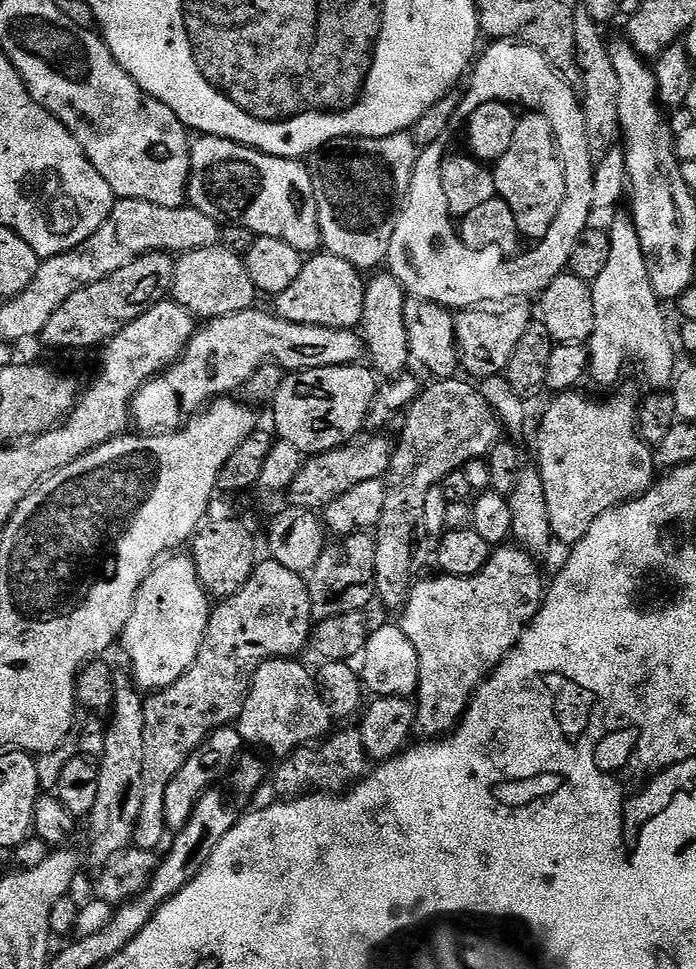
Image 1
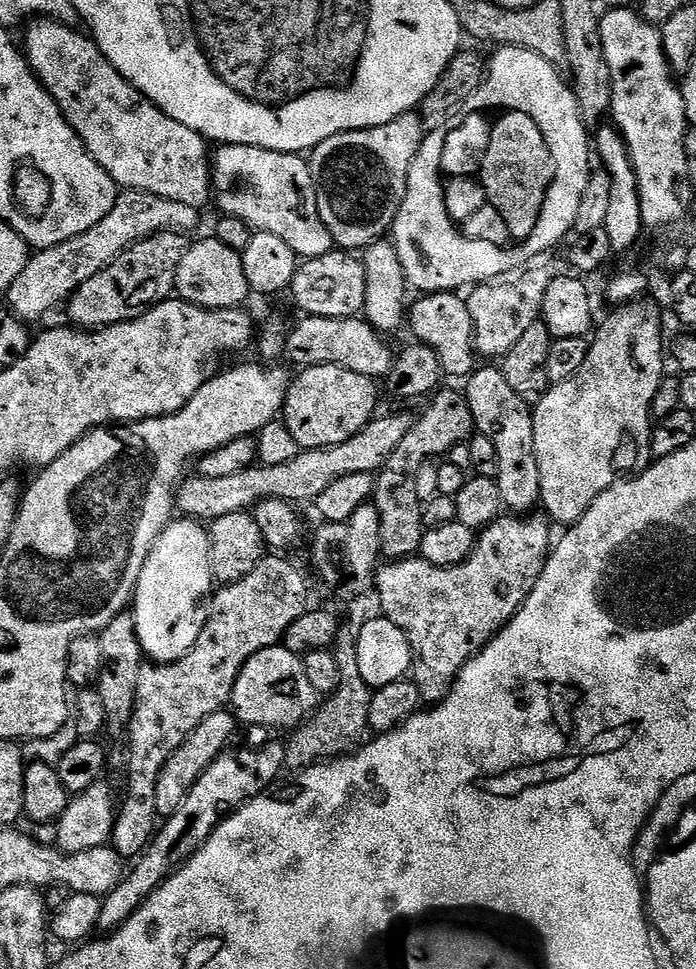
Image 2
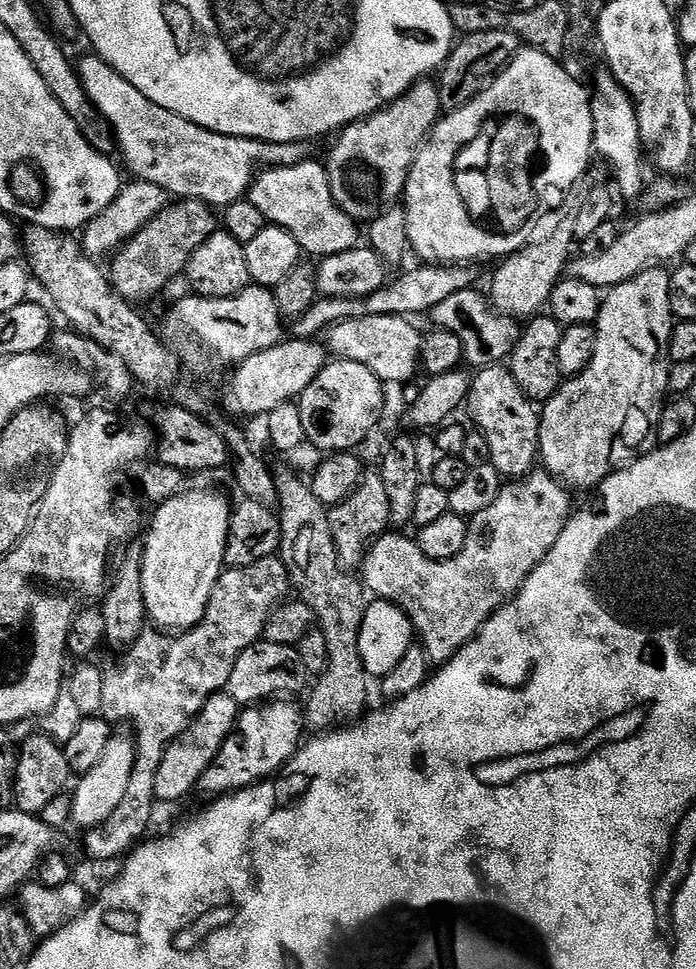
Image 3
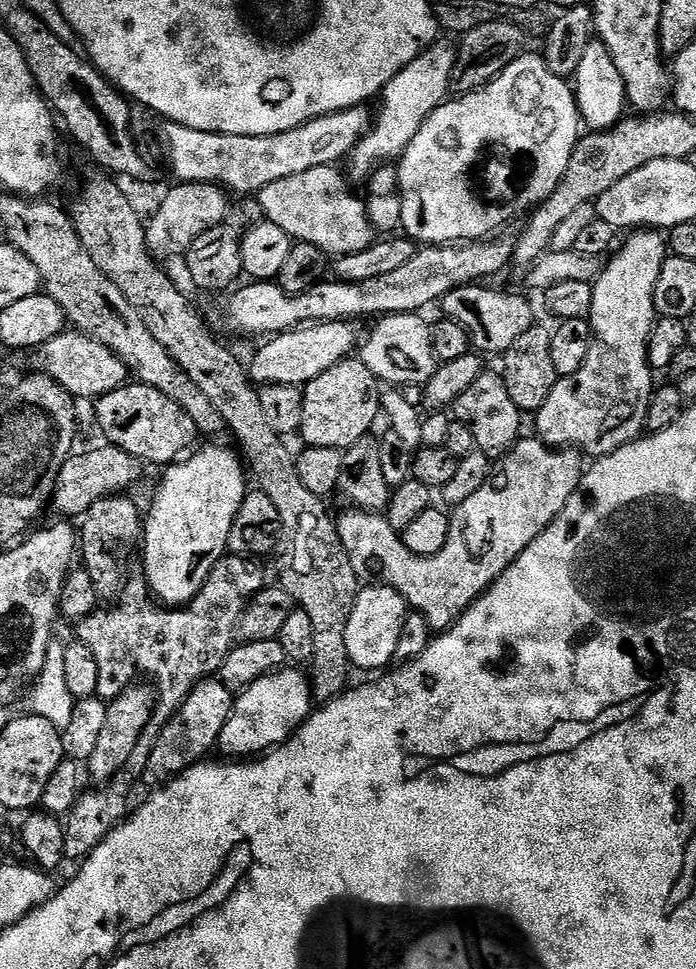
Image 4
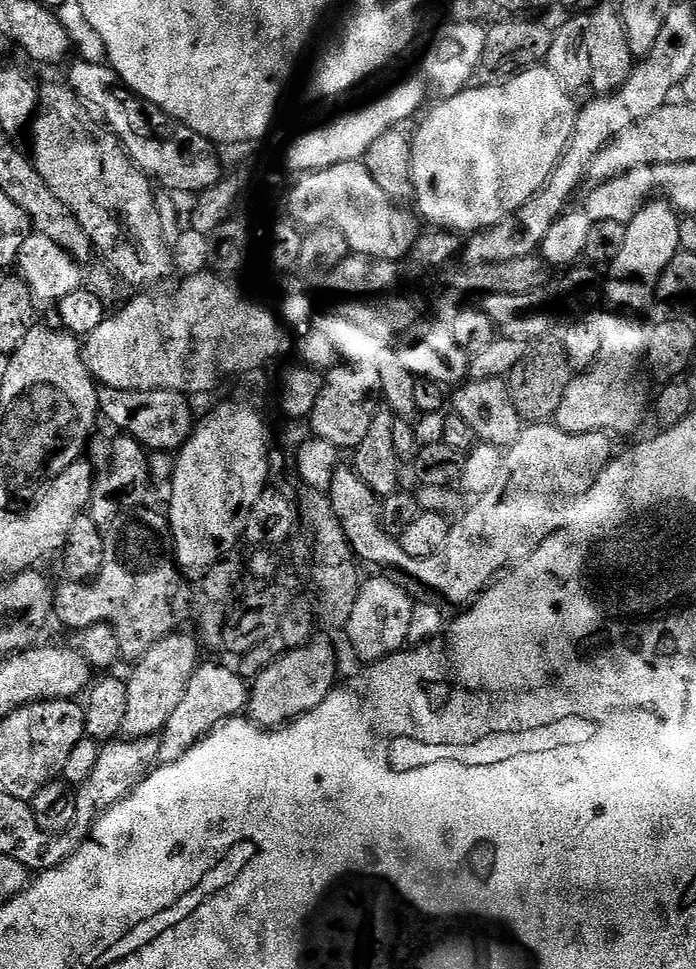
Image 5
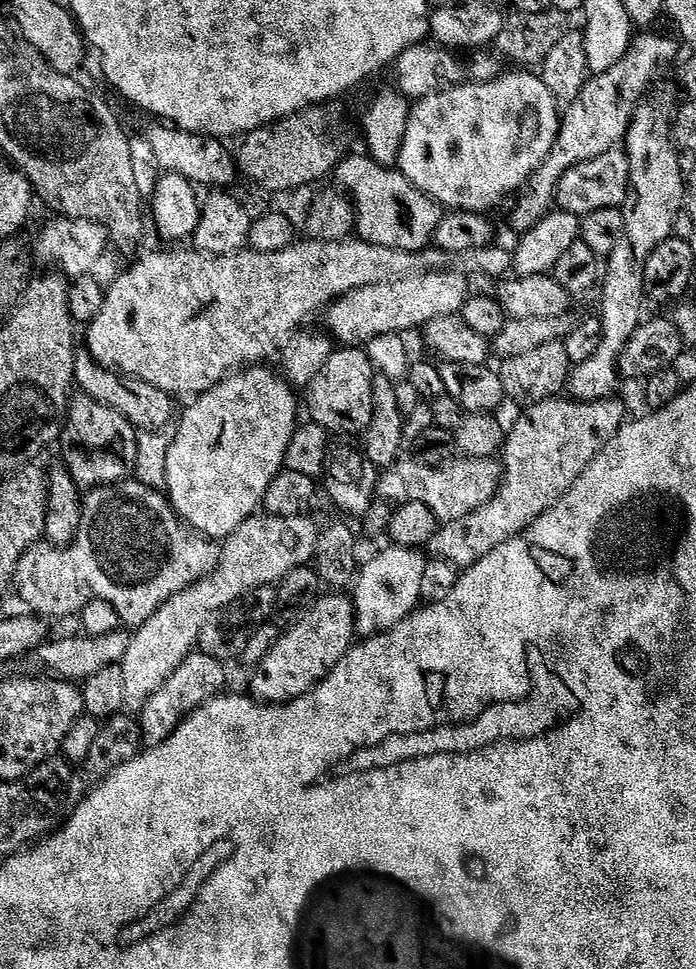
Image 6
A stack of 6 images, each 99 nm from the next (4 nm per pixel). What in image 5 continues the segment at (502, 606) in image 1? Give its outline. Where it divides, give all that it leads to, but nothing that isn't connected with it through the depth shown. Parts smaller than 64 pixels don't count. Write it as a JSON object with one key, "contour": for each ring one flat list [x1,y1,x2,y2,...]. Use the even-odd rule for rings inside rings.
{"contour":[[555,422,529,423,516,441,507,445,502,470,494,486,490,486,490,490,486,490,481,496,475,497,476,505,457,524,455,521,449,527,448,537,442,550,421,560,406,554,406,550,402,550,399,539,384,529,380,519,384,509,381,497,377,496,376,492,362,480,356,473,355,467,337,468,334,482,328,487,326,495,328,501,334,506,334,514,338,514,338,522,350,542,352,551,365,565,366,563,385,564,388,568,401,568,406,575,413,576,420,584,425,584,425,589,443,597,449,605,464,603,467,605,473,598,479,597,493,578,499,577,509,566,523,560,545,536,560,527,562,517,571,508,573,502,583,492,590,490,596,476,612,459,614,455,612,440,613,437,606,432,577,434,560,428]]}

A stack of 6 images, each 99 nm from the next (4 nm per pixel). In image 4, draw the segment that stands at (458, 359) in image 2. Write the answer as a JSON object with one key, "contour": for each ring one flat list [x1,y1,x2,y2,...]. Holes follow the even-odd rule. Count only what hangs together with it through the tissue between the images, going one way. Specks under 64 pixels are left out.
{"contour":[[477,282,467,284,450,294,446,294,442,301,443,315,449,320,466,326,468,333,472,335,472,343,477,353,497,352,497,354,503,354,509,352,516,345,518,338,522,338,522,334,526,334,528,330,534,327,537,323,536,312,526,297,515,296,512,292,499,292,496,288,488,287,492,286,485,286,483,283]]}

